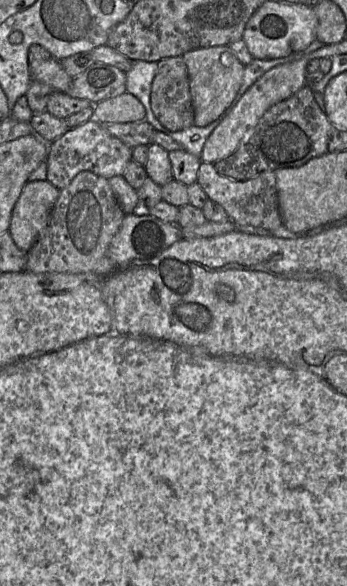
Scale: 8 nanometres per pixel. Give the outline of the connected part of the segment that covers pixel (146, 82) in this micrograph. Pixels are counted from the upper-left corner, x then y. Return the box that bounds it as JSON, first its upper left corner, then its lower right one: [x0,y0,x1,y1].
[126,61,163,130]

